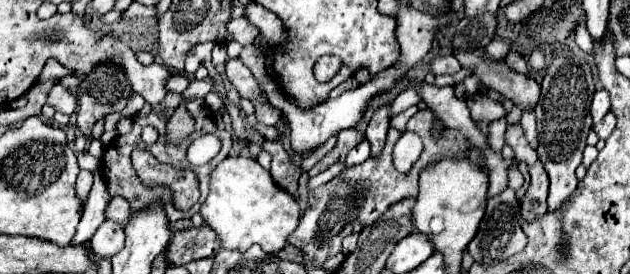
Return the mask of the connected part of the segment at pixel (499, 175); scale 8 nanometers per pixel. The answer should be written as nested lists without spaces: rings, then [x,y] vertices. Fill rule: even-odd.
[[[491,149],[485,151],[485,165],[489,169],[489,191],[487,199],[493,199],[507,187],[507,167],[511,161],[503,161],[499,153],[493,153]]]

